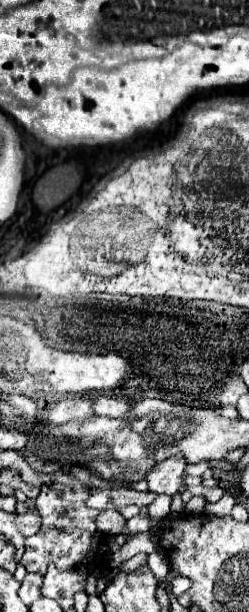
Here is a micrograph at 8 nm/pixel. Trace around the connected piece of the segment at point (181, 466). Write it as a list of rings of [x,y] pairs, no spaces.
[[[183,455],[169,457],[161,461],[145,479],[149,483],[149,491],[153,493],[165,493],[175,495],[181,487],[181,479],[187,469],[187,459]]]

